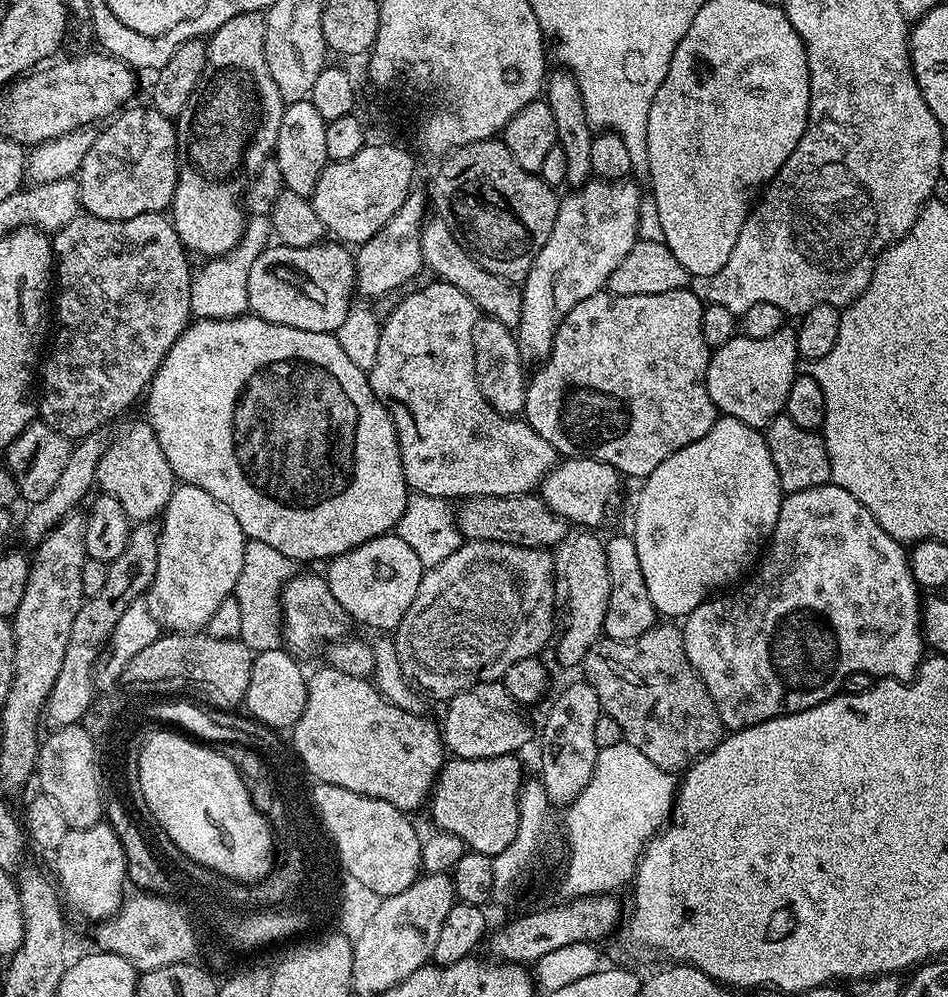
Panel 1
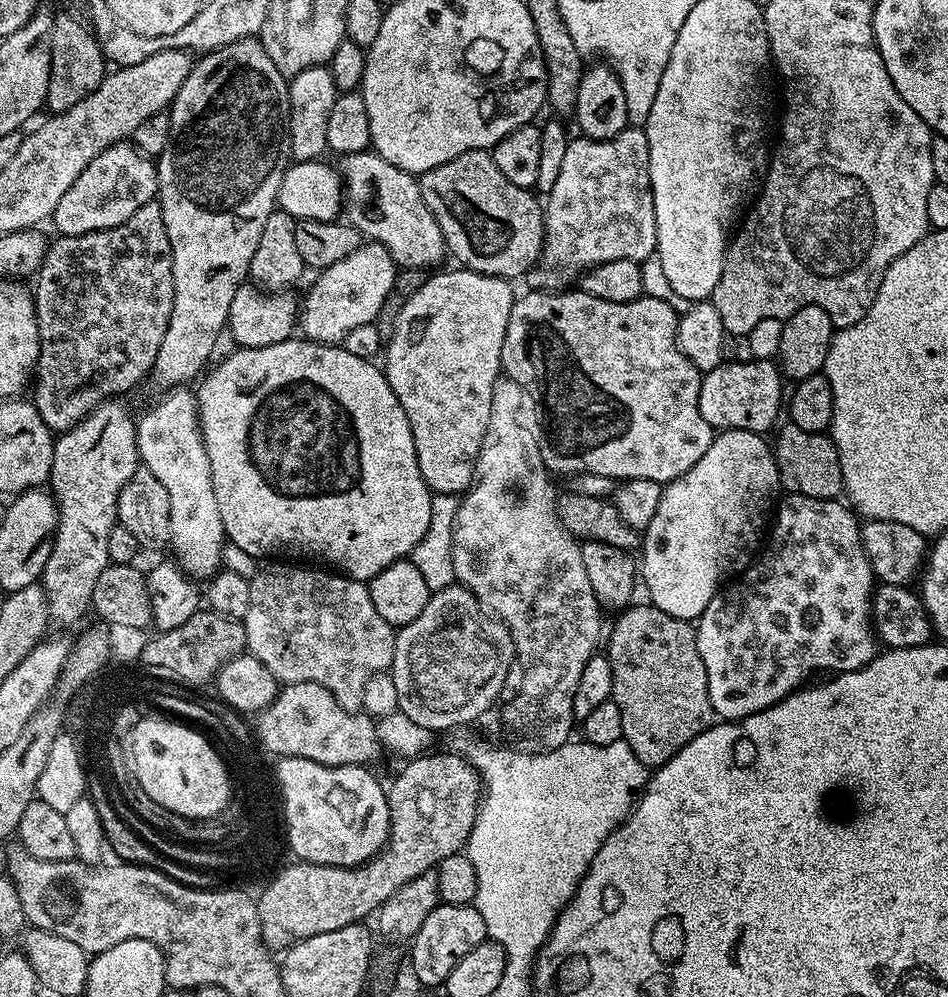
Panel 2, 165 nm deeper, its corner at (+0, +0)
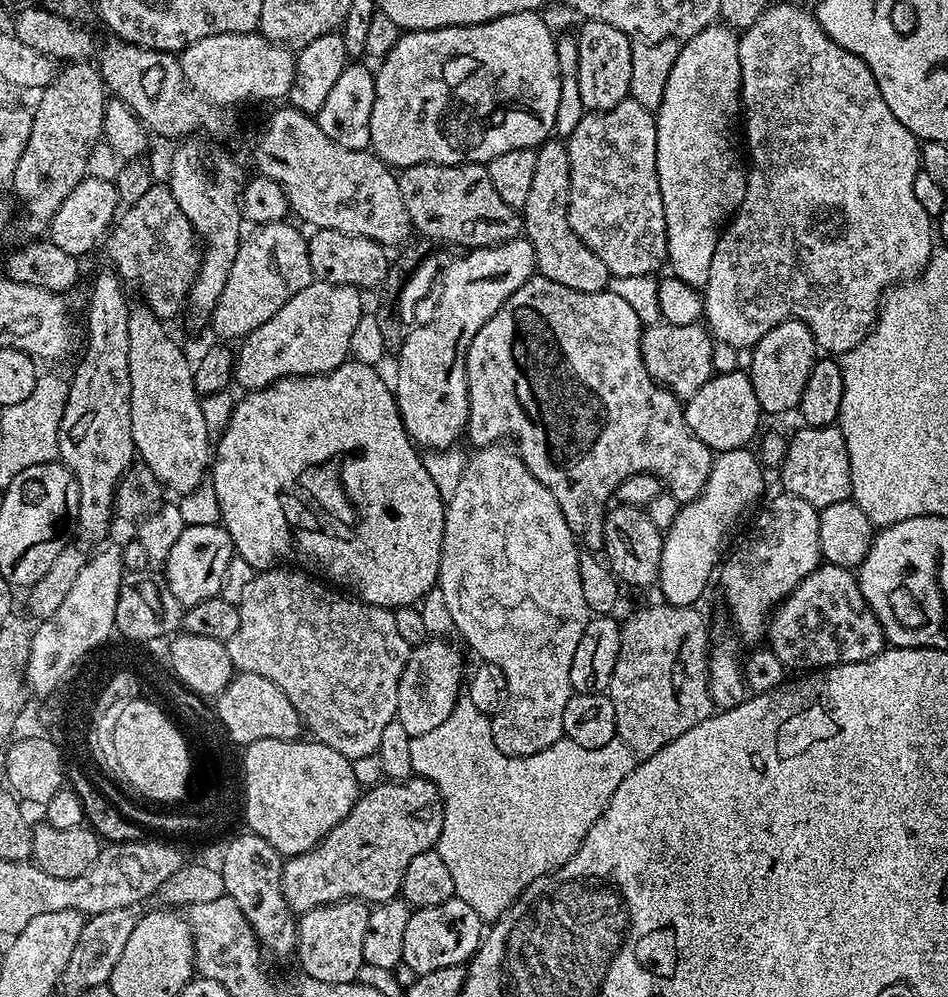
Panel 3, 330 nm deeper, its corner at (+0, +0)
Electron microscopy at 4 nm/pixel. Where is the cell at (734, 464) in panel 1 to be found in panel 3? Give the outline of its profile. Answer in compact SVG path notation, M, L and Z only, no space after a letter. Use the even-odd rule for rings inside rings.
M748 448L722 452L713 459L710 478L702 494L683 505L678 518L664 532L658 589L660 588L664 595L661 597L667 603L678 606L692 606L697 603L696 599L703 594L708 579L711 576L713 579L725 555L723 552L728 548L728 539L739 530L744 515L761 503L764 475L766 469L760 463L759 455Z

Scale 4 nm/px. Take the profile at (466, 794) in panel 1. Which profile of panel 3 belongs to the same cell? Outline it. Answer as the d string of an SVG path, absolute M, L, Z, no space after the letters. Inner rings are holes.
M409 778L403 782L381 782L375 786L369 787L367 791L357 800L356 805L350 810L350 814L338 822L338 826L334 826L334 830L330 830L330 834L326 839L313 846L310 850L306 850L297 856L290 856L284 862L284 874L282 880L282 888L286 894L286 902L291 906L292 911L297 914L303 914L314 910L318 906L326 906L327 904L337 904L340 900L363 900L369 905L385 904L388 900L397 899L401 895L404 886L404 876L408 873L410 862L414 862L414 858L418 858L418 854L430 852L435 849L437 842L442 834L442 826L444 825L444 798L436 789L436 784L423 778Z

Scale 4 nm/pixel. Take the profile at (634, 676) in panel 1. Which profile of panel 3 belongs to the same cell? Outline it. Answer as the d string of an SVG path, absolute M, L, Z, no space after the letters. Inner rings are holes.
M659 603L638 609L628 621L625 619L621 623L618 662L614 662L614 674L606 693L614 702L617 737L636 758L658 754L662 746L670 746L674 738L682 738L686 730L694 730L694 726L714 712L708 689L708 624L703 614L696 606Z

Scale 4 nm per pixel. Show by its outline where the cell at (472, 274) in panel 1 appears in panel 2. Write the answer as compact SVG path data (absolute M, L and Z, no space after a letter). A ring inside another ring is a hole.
M374 150L340 156L338 162L338 171L344 186L342 212L347 223L357 228L361 237L381 244L392 255L392 261L404 270L428 270L431 264L438 263L446 256L442 230L434 214L430 214L420 193L419 179L413 173L386 162Z

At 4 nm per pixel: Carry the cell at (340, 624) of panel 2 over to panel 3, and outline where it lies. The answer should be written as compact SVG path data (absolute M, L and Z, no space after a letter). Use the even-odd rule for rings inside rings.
M277 566L257 571L254 583L248 588L248 596L244 597L244 601L238 607L240 610L238 634L234 634L234 638L226 642L230 650L232 665L239 671L262 674L262 678L270 678L270 682L274 682L274 686L278 686L278 690L282 690L282 694L286 694L286 698L294 702L294 710L298 710L303 727L307 731L309 728L312 731L309 733L320 743L330 746L330 750L338 750L338 754L342 754L350 761L377 755L382 742L382 730L386 730L386 726L390 726L390 722L396 719L398 682L402 678L402 670L406 670L406 662L410 655L410 645L403 640L398 625L394 623L394 611L379 608L373 604L365 604L364 601L355 599L292 566Z

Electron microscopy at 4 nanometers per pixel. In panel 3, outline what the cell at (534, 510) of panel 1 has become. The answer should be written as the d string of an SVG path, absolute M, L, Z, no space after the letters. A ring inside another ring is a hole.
M617 503L604 513L604 547L606 563L613 574L625 585L633 584L636 588L644 588L647 584L655 585L660 579L662 566L662 548L664 532L654 522L650 522L647 511L643 508L626 506Z

